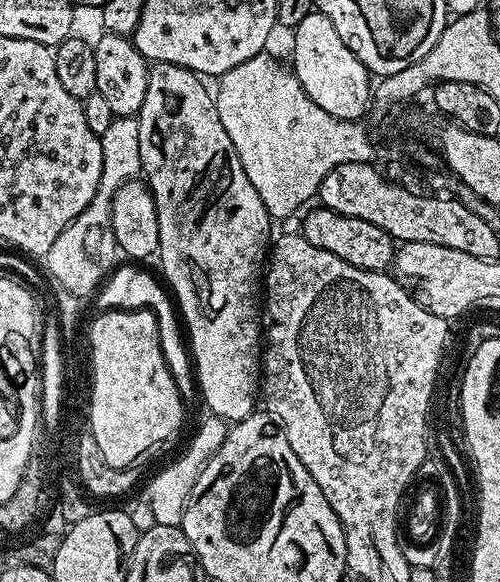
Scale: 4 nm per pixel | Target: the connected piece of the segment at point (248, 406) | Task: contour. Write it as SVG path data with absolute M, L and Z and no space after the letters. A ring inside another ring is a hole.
M162 63L156 64L151 69L151 78L149 79L149 87L145 93L145 103L141 103L138 111L139 119L139 146L141 147L141 172L145 178L146 184L151 190L151 194L155 196L155 206L157 207L157 223L159 224L159 251L157 254L157 261L163 264L163 273L167 276L166 284L169 286L170 292L173 294L174 300L177 302L178 312L181 314L182 324L185 326L186 336L189 338L189 352L193 358L194 376L197 378L198 392L201 394L201 401L208 405L210 412L216 417L223 418L228 423L234 423L245 419L250 413L256 412L257 405L255 405L255 397L257 401L257 394L261 389L261 342L265 337L265 329L261 324L261 282L265 277L265 266L269 261L269 246L272 244L273 236L271 237L271 224L273 218L268 213L265 203L261 203L261 195L257 195L257 191L253 187L253 183L249 183L249 175L245 175L245 167L241 167L241 159L237 155L237 151L233 147L233 139L229 139L229 131L225 131L225 127L221 123L221 115L215 106L215 97L209 90L203 86L204 78L200 74L193 72L192 69L185 69L182 65L165 65Z

